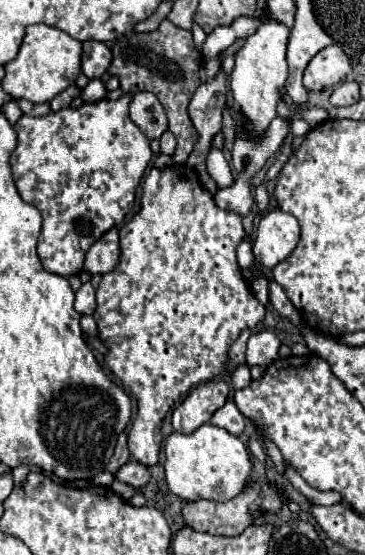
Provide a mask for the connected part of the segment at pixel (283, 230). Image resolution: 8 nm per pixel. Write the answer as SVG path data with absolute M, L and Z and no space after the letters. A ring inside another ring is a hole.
M281 208L269 210L257 228L253 242L253 254L257 262L271 270L275 264L283 262L299 240L299 222L293 214L283 212Z

